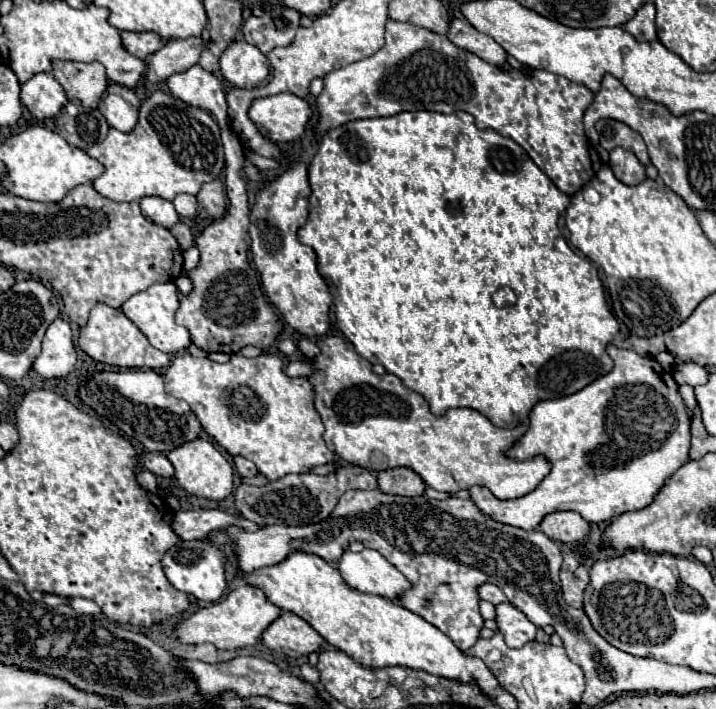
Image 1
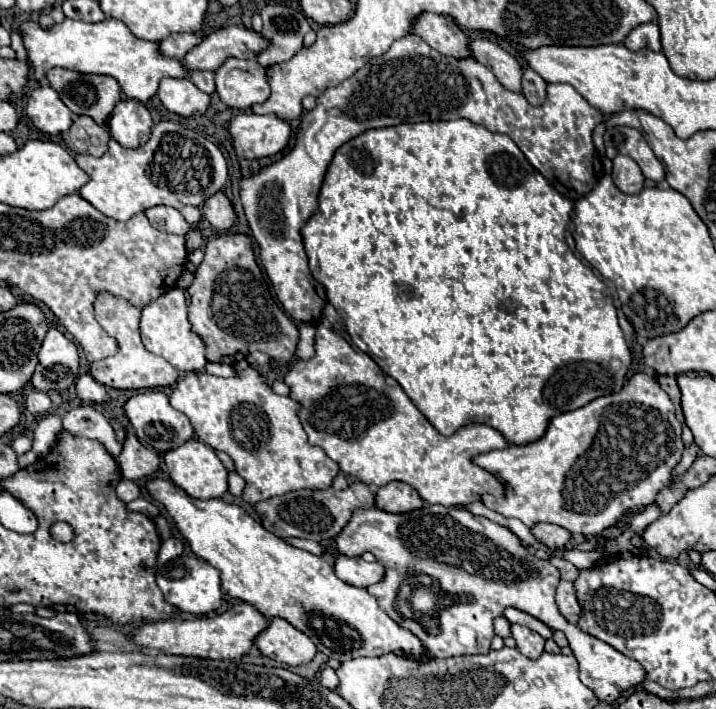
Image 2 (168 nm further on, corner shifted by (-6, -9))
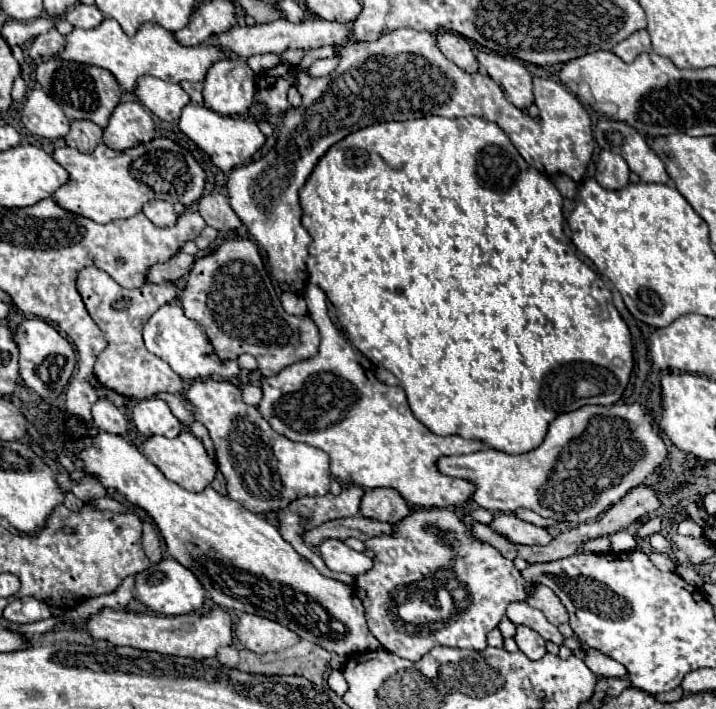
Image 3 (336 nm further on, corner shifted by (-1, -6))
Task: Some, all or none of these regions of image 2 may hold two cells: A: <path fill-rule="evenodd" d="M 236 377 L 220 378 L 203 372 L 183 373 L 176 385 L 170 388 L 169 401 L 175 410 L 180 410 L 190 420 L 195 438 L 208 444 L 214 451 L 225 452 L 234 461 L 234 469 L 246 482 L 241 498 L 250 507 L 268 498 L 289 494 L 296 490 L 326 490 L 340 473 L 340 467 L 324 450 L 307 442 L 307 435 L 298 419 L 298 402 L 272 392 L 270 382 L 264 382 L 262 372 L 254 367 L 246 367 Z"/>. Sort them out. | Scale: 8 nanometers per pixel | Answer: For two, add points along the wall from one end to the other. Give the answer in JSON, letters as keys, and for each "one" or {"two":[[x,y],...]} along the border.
{"A":"one"}

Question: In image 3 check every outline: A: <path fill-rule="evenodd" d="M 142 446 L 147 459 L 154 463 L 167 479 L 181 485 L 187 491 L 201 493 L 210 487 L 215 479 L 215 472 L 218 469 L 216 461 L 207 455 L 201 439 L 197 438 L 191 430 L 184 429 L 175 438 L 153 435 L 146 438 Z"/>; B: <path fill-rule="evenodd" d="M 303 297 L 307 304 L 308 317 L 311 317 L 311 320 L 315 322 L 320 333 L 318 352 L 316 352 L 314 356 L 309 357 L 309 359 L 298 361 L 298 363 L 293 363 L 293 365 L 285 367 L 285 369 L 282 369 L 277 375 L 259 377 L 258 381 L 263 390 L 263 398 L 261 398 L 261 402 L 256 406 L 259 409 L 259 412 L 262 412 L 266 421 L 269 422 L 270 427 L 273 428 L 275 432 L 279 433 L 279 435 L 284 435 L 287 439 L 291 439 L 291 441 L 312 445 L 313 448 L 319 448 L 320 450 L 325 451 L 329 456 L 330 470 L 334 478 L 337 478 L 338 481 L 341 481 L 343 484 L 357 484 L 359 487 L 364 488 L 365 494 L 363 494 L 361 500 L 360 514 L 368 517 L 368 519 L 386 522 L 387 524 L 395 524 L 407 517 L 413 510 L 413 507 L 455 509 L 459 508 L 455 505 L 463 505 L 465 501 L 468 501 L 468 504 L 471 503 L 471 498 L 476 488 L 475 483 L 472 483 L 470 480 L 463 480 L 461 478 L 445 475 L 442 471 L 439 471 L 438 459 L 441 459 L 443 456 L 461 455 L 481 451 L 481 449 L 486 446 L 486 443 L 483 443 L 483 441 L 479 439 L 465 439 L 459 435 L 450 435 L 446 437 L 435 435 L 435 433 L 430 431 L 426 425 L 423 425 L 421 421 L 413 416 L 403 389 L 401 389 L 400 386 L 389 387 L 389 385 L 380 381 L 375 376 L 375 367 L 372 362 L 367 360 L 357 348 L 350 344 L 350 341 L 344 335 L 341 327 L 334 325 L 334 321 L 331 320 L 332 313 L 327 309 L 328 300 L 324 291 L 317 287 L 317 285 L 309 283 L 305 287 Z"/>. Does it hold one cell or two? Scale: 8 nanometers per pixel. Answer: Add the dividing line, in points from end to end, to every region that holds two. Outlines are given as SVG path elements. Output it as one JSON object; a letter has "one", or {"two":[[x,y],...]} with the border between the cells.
{"A":"one","B":{"two":[[365,490],[378,486],[394,488],[412,507]]}}

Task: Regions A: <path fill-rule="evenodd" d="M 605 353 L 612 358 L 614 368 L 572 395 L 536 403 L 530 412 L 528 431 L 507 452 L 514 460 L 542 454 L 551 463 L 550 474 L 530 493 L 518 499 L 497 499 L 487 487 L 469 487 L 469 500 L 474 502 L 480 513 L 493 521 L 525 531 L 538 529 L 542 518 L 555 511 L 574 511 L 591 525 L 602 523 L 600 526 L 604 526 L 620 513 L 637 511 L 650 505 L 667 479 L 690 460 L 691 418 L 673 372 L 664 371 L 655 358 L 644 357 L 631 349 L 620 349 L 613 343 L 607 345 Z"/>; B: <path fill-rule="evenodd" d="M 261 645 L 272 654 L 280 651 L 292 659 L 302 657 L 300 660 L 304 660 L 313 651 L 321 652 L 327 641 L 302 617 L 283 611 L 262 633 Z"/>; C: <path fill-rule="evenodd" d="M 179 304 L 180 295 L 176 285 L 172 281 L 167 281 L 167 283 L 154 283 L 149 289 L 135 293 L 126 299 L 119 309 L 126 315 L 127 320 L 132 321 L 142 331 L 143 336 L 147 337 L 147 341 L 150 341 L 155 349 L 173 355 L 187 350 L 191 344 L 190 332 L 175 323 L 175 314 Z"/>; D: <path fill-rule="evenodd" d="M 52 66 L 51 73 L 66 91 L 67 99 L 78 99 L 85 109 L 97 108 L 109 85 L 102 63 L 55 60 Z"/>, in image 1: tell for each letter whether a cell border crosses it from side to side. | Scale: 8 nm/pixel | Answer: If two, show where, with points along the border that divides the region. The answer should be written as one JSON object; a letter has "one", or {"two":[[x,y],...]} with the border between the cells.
{"A":"one","B":"one","C":"one","D":"one"}

